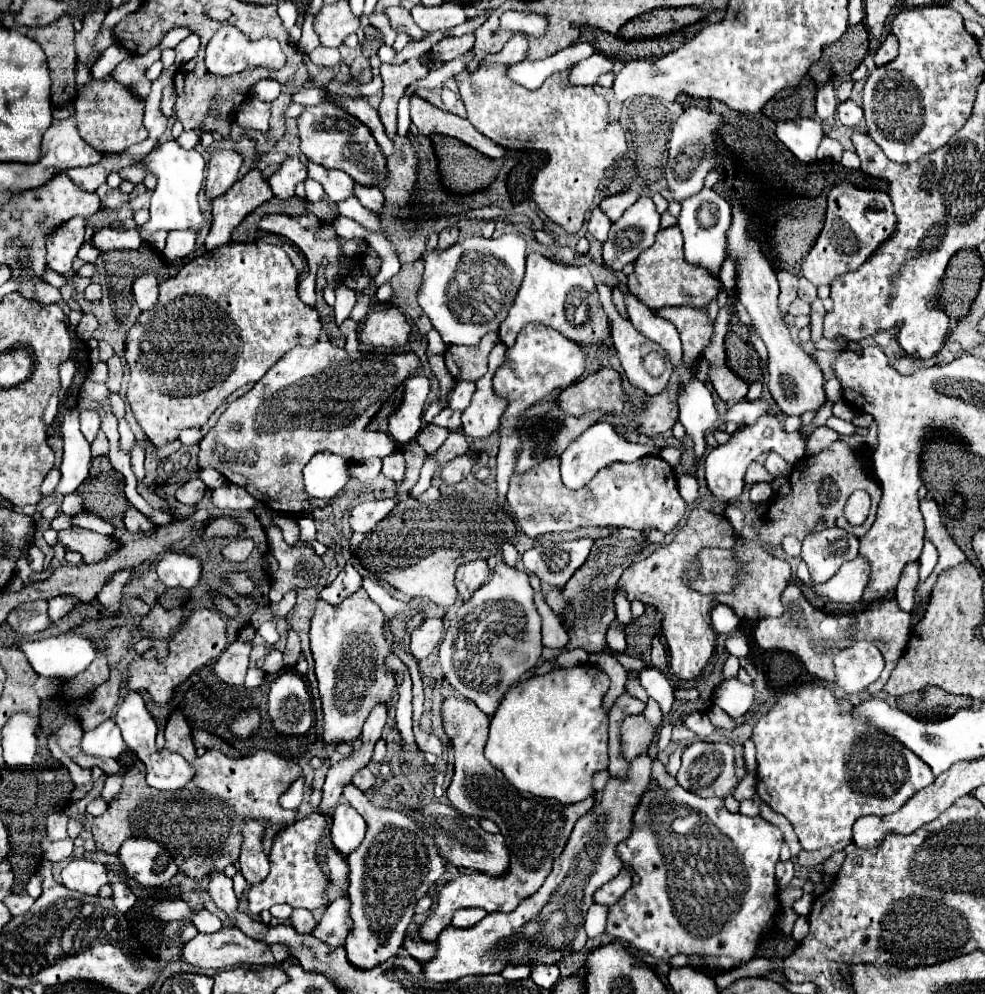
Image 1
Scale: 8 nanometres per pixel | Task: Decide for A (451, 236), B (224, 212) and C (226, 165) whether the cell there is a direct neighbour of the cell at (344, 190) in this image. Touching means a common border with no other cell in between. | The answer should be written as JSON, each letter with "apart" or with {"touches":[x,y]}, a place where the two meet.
{"A":"apart","B":"apart","C":"apart"}

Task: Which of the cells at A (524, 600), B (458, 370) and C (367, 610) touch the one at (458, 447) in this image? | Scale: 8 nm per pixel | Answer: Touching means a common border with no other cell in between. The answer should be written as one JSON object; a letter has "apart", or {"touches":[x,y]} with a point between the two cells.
{"A":"apart","B":"apart","C":"apart"}

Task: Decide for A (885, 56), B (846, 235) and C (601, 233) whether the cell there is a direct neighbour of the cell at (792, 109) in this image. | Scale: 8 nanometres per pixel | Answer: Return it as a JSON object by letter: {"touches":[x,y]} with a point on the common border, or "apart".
{"A":"apart","B":"apart","C":"apart"}

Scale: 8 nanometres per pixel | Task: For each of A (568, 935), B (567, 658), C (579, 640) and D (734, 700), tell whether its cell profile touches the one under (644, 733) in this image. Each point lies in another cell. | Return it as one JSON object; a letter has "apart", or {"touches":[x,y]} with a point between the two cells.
{"A":{"touches":[637,756]},"B":"apart","C":"apart","D":"apart"}

